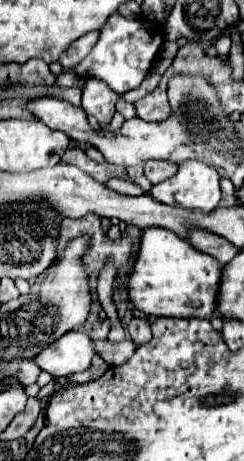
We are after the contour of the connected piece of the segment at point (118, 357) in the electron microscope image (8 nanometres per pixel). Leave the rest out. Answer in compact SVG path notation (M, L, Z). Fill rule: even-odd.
M95 341L95 351L111 365L123 365L133 353L137 345L133 341L121 341L121 343L109 343L109 341Z

